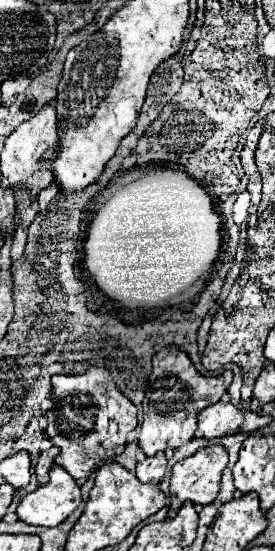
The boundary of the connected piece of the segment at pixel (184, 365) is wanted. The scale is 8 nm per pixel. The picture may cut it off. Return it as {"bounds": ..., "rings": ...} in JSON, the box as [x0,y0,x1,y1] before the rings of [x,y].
{"bounds":[138,348,232,456],"rings":[[[178,348],[160,350],[160,354],[152,358],[152,374],[142,402],[144,422],[138,444],[144,450],[144,454],[154,456],[156,452],[164,452],[166,448],[180,448],[186,442],[190,442],[196,432],[198,412],[210,404],[216,404],[228,390],[230,382],[232,382],[232,372],[206,378],[194,368],[190,358],[182,350]]]}

